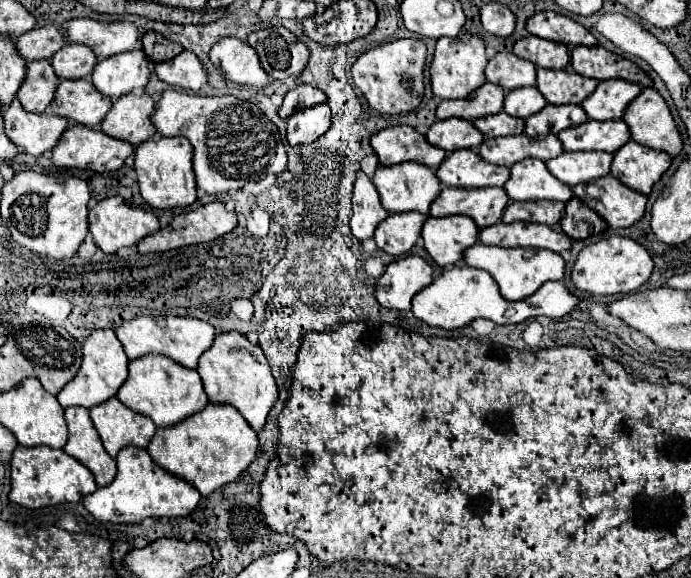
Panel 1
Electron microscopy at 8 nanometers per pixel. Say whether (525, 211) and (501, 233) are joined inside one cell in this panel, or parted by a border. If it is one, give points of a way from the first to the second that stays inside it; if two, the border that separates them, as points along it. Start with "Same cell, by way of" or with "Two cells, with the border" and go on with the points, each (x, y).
Two cells, with the border (501, 221), (503, 221), (505, 224), (512, 224), (513, 222), (520, 221), (534, 222), (537, 224), (544, 224), (547, 226), (557, 228)

